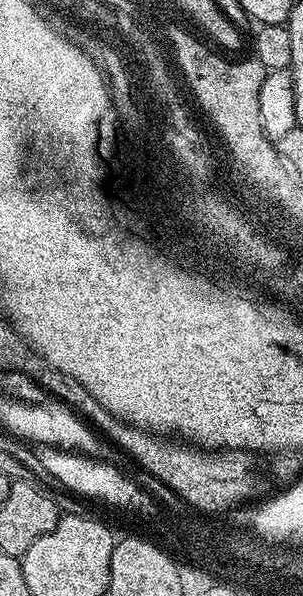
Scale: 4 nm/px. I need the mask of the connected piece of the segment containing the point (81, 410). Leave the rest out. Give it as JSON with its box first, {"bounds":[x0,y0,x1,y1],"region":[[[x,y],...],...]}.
{"bounds":[33,370,263,513],"region":[[[55,370],[55,376],[47,374],[43,380],[34,378],[33,381],[40,389],[45,389],[51,397],[72,409],[82,421],[88,422],[98,433],[101,431],[115,447],[122,448],[138,464],[137,468],[140,471],[153,469],[155,475],[161,476],[163,483],[169,481],[173,489],[177,488],[182,496],[187,496],[193,501],[198,513],[225,512],[236,504],[244,505],[249,502],[249,494],[263,488],[259,474],[255,474],[259,464],[254,453],[221,450],[214,454],[197,446],[182,446],[172,439],[147,432],[144,428],[125,424],[122,420],[115,419],[87,389],[79,386],[79,382],[75,382],[73,378],[59,370]]]}

